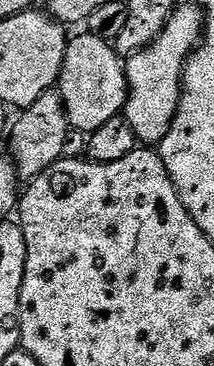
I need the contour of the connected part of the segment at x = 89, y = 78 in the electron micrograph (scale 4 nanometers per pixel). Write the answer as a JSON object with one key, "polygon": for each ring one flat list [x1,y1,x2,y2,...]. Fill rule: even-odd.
{"polygon":[[88,32,79,38,71,37,66,43,66,55,62,75,56,83,57,93,62,95,62,104,71,127,75,131,99,130,108,120,119,117,126,109,126,67,113,45]]}

